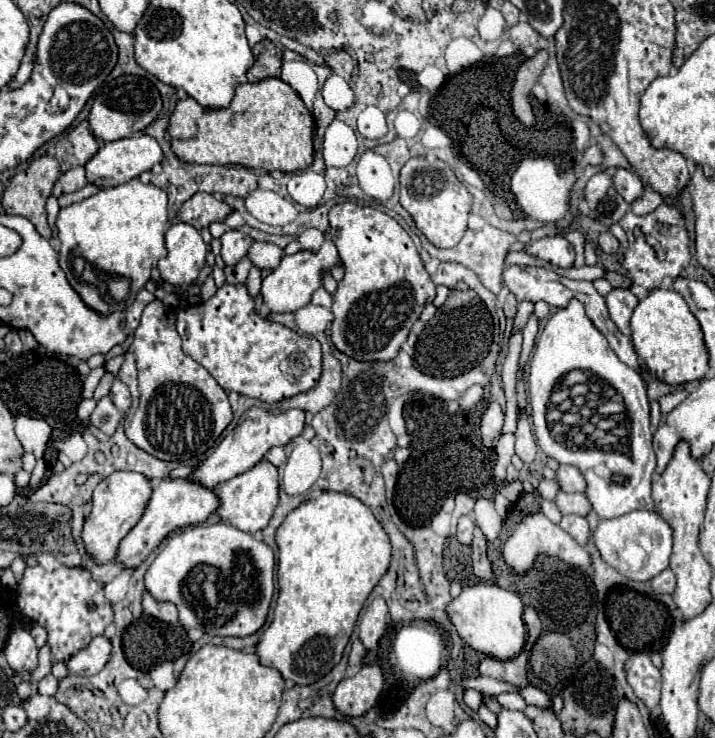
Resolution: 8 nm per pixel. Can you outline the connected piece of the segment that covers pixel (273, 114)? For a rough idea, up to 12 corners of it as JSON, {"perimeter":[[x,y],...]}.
{"perimeter":[[284,81],[242,83],[226,109],[180,99],[178,159],[300,171],[312,113]]}

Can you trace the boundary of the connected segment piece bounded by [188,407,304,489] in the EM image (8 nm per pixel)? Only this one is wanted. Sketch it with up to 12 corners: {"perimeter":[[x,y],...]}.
{"perimeter":[[252,407],[188,479],[206,489],[304,429],[300,409]]}

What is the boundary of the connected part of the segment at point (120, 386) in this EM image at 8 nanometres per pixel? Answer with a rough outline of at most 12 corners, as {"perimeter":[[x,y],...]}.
{"perimeter":[[114,379],[110,399],[122,413],[132,403],[130,391]]}

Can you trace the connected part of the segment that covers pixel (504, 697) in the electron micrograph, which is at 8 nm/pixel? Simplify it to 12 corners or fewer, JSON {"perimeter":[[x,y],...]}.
{"perimeter":[[500,693],[496,699],[504,709],[526,707],[524,699],[518,693]]}

